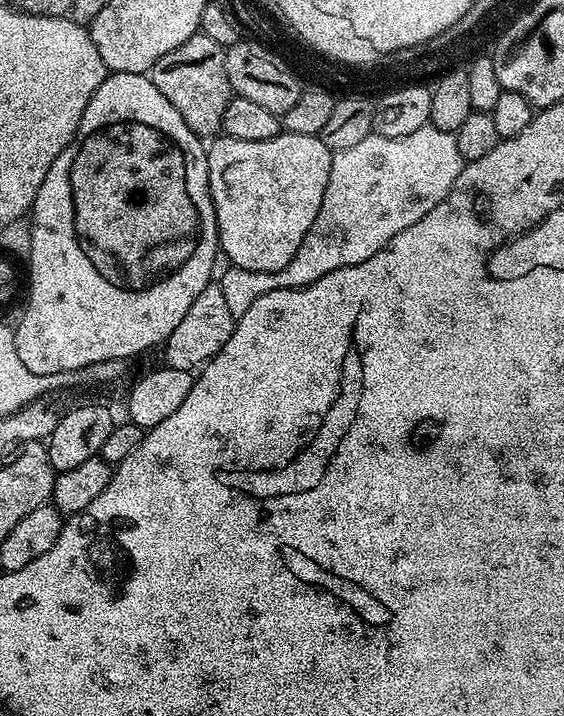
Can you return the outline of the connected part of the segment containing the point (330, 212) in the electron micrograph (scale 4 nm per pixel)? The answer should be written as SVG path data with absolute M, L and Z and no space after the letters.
M432 123L402 138L386 138L371 134L362 142L340 151L333 151L330 182L322 194L322 207L314 226L306 230L298 254L277 272L255 272L231 266L218 276L227 307L235 318L246 314L262 294L283 288L305 288L330 270L354 266L374 258L406 226L414 226L426 218L454 186L466 161L456 145L455 135L438 130Z

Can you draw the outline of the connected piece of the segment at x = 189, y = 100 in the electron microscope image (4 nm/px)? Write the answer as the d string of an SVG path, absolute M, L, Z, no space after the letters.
M199 32L177 50L164 55L150 73L154 86L158 86L158 91L169 100L170 106L182 114L186 126L201 138L212 138L220 132L222 114L226 114L226 106L234 95L226 74L225 54L224 48Z

